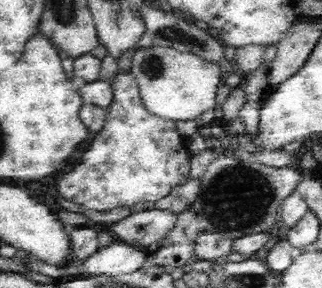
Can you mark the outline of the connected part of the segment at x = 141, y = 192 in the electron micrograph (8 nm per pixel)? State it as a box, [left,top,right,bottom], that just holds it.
[60,70,190,212]

